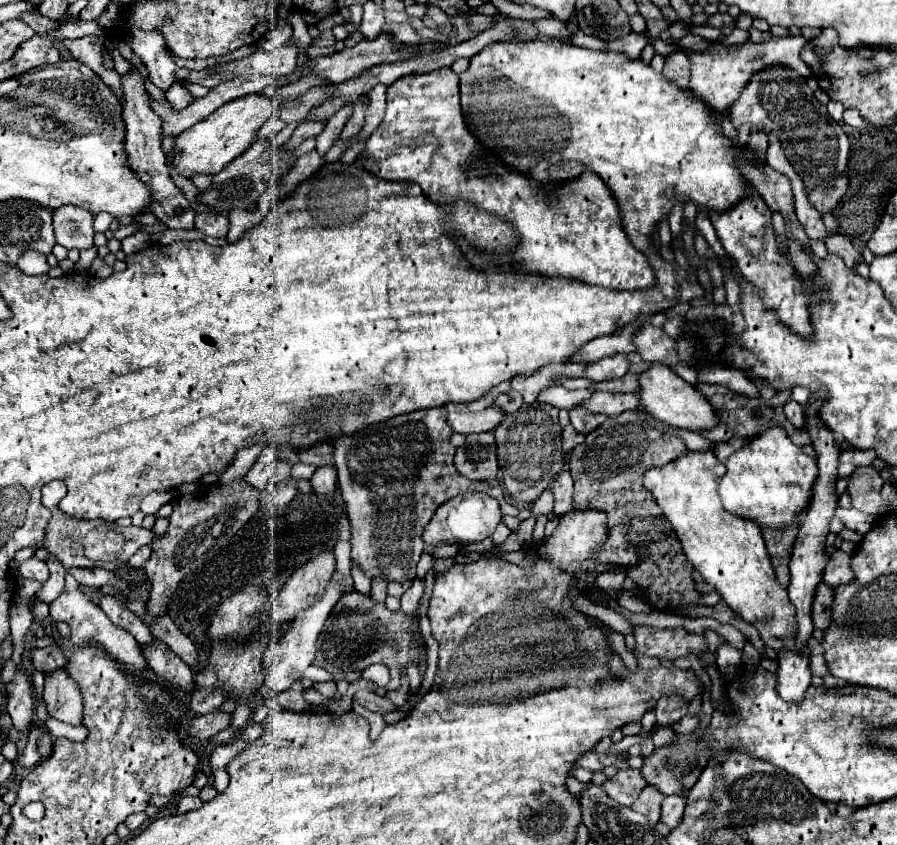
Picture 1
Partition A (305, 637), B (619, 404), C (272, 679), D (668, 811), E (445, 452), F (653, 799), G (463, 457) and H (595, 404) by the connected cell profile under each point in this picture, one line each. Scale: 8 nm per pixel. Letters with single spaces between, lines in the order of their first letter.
A C
B H
D
E
F
G

